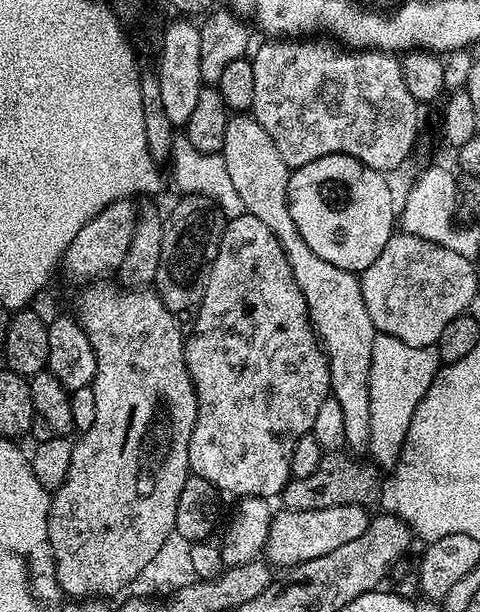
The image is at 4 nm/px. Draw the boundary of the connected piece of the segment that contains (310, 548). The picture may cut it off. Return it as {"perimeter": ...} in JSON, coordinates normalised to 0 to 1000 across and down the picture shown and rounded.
{"perimeter":[[[715,824],[688,827],[679,833],[638,837],[577,835],[560,853],[548,907],[556,920],[583,931],[606,930],[629,918],[646,918],[646,912],[671,912],[671,905],[688,905],[688,899],[704,899],[704,892],[763,873],[771,848],[767,835],[769,832],[754,824]]]}

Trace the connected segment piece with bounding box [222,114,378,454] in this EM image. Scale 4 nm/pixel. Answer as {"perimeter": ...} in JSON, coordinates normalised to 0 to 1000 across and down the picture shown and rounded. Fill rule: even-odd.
{"perimeter":[[[492,186],[477,194],[463,253],[485,302],[496,309],[496,317],[504,317],[510,348],[540,356],[552,369],[563,369],[571,389],[579,389],[604,428],[604,441],[613,441],[613,461],[621,461],[621,474],[629,474],[629,487],[638,487],[650,538],[675,572],[675,583],[683,587],[692,626],[690,652],[700,654],[704,663],[713,663],[721,727],[727,734],[735,732],[735,740],[756,740],[771,722],[767,626],[779,552],[788,544],[779,526],[771,526],[771,511],[754,489],[750,453],[744,446],[723,444],[690,428],[679,428],[679,422],[663,422],[663,415],[654,415],[654,408],[638,402],[638,389],[621,382],[621,369],[613,369],[613,356],[604,356],[600,335],[602,271],[588,265],[588,252],[579,252],[579,242],[571,239],[563,219],[546,212],[531,190]]]}

